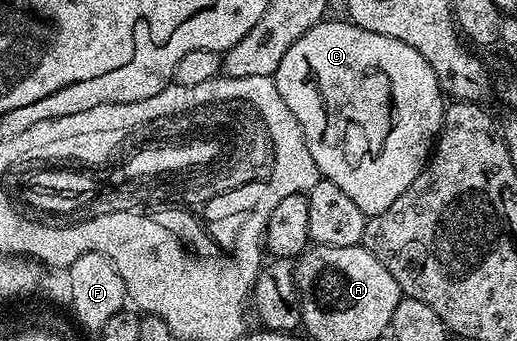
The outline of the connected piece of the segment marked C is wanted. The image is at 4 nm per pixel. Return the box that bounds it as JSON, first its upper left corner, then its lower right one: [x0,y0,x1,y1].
[274,21,446,217]

